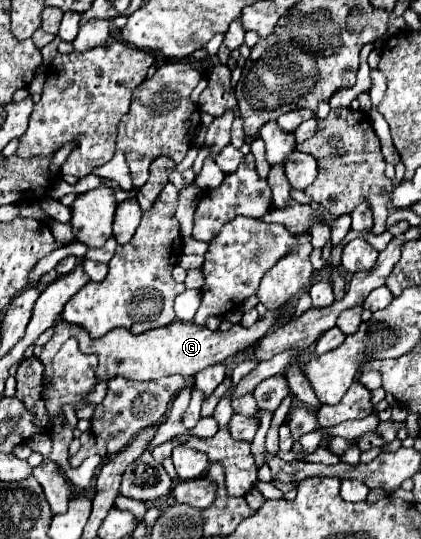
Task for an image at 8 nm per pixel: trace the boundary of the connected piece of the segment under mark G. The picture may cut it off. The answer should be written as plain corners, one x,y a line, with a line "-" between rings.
268,311
250,329
246,329
242,325
234,325
226,333
224,331
210,331
208,327
196,327
194,323
176,321
172,325
158,327
158,329
152,329
152,331
146,331
146,333
140,333
140,335
134,335
128,329
112,329
110,333
106,333
100,339
92,339
84,329
80,329
76,325
68,325
66,321
60,321
56,325
54,337
44,345
40,359
42,359
44,367
46,367
44,375
50,375
52,357
58,353
62,343
68,337
74,335
80,341
80,351
98,355
98,359
100,359
98,369
96,369
98,379
112,379
116,375
124,375
128,379
148,381
148,379
160,379
160,377
174,375
174,373
190,377
190,375
196,375
202,369
206,369
210,365
216,365
216,363
222,363
224,359
232,357
234,353
254,345
258,339
262,339
268,333
268,329
274,325
278,315
280,315
280,311

